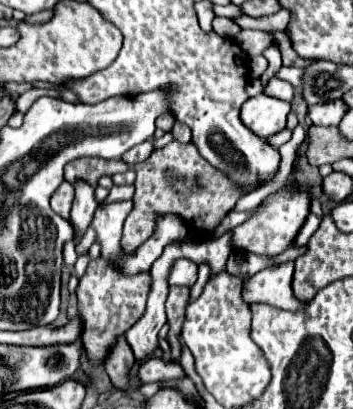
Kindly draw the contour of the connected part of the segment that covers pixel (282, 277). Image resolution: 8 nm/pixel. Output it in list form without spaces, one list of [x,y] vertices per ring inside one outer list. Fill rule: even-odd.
[[[287,261],[259,271],[248,277],[242,297],[248,303],[264,302],[285,310],[304,310],[302,303],[295,298],[291,287],[294,261]]]

